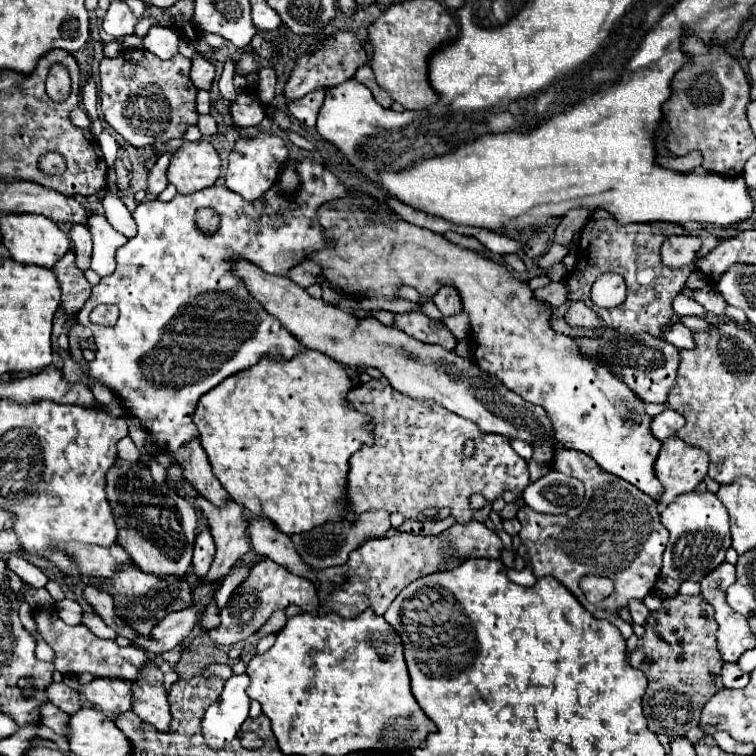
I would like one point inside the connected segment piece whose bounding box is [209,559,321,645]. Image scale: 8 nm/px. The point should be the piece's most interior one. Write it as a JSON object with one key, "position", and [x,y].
{"position":[270,587]}

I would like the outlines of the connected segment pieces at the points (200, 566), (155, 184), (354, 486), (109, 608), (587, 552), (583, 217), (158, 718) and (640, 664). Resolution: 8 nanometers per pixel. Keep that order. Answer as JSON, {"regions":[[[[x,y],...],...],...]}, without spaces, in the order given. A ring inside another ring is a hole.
{"regions":[[[[201,531],[195,539],[195,551],[193,551],[193,573],[203,579],[213,563],[215,555],[215,543],[209,531]]],[[[165,151],[157,157],[157,163],[153,165],[153,169],[149,171],[149,193],[153,195],[159,195],[165,187],[167,187],[167,165],[169,165],[169,159],[171,159],[171,153]]],[[[385,377],[355,385],[347,399],[359,413],[373,419],[373,445],[361,447],[349,459],[345,503],[353,519],[371,509],[383,509],[401,513],[407,521],[419,521],[425,517],[425,509],[447,507],[455,523],[485,523],[495,499],[505,491],[521,497],[521,491],[531,483],[525,459],[515,453],[507,437],[483,433],[471,421],[435,403],[417,403],[395,391]],[[467,439],[475,441],[475,453],[469,459],[463,457]],[[473,493],[481,493],[489,501],[481,511],[469,509],[469,497]]],[[[87,585],[83,591],[83,599],[95,609],[95,613],[117,633],[117,635],[125,635],[127,639],[137,639],[139,635],[129,629],[127,625],[123,625],[123,621],[117,617],[115,613],[115,605],[113,605],[113,597],[109,593],[105,593],[103,589],[97,589],[93,585]]],[[[563,449],[553,467],[585,483],[585,501],[563,515],[535,513],[529,507],[519,509],[517,519],[523,525],[519,537],[527,547],[529,567],[537,579],[551,575],[561,581],[587,611],[595,613],[603,609],[611,615],[619,615],[619,609],[627,607],[631,599],[643,601],[655,589],[661,571],[661,555],[669,539],[669,531],[659,521],[657,501],[631,483],[601,471],[601,467],[581,451]],[[585,575],[609,577],[615,585],[613,593],[597,605],[587,603],[579,587]]],[[[583,207],[571,209],[556,227],[554,243],[561,244],[567,248],[573,236],[581,232],[589,217],[589,211]]],[[[141,677],[137,685],[133,687],[133,713],[157,731],[169,731],[171,711],[163,683],[151,683]]],[[[667,597],[663,601],[663,607],[659,611],[653,611],[649,615],[649,623],[645,625],[645,635],[639,639],[637,649],[633,651],[629,663],[631,667],[639,669],[645,673],[649,687],[643,697],[643,711],[645,719],[649,723],[649,729],[657,735],[687,735],[689,729],[699,725],[699,713],[703,705],[723,687],[721,683],[721,665],[723,659],[717,649],[717,621],[715,621],[715,611],[713,607],[697,597]]]]}

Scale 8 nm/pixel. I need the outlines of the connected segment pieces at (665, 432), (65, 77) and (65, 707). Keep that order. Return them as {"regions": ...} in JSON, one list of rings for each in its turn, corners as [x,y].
{"regions":[[[[665,409],[661,415],[653,417],[653,435],[663,441],[675,435],[685,425],[685,417],[673,409]]],[[[55,63],[47,75],[47,95],[55,103],[61,103],[69,97],[69,93],[71,93],[69,69],[63,67],[63,63]]],[[[63,681],[61,683],[49,683],[45,693],[47,693],[47,699],[55,707],[59,707],[61,711],[65,711],[69,715],[73,715],[73,711],[81,709],[81,695],[79,695],[79,691],[67,687]]]]}

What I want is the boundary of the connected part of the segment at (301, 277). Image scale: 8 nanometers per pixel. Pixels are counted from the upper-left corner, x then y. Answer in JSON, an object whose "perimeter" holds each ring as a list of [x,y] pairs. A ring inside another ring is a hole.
{"perimeter":[[[303,261],[299,263],[297,267],[293,267],[289,273],[287,273],[297,285],[301,285],[303,289],[307,289],[309,285],[313,283],[321,283],[321,267],[317,267],[315,263],[311,261]]]}

